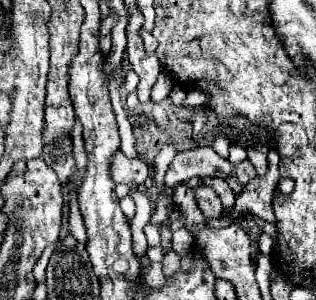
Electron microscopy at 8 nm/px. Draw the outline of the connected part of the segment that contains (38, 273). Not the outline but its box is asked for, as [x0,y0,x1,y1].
[33,242,58,283]

